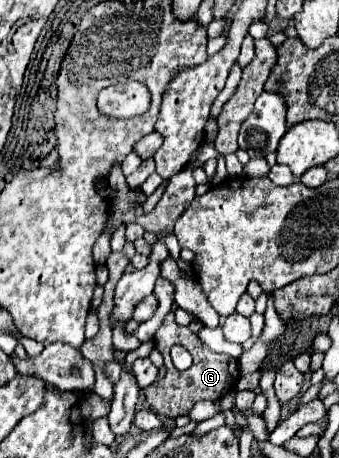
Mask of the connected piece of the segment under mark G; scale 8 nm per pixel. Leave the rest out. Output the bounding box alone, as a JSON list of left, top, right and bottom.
[144,312,240,418]

